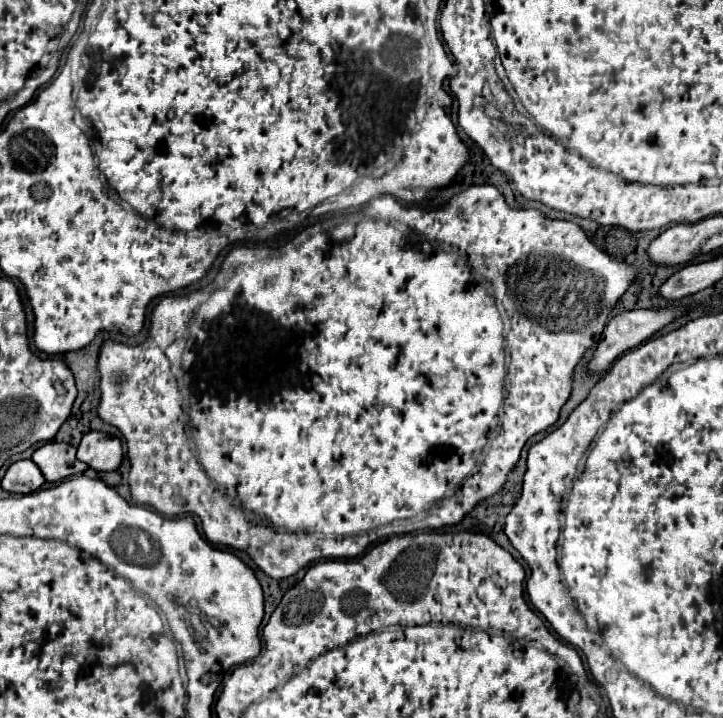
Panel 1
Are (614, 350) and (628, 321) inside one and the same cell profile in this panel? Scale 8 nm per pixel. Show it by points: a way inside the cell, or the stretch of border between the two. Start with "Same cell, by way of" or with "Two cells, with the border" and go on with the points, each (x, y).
Same cell, by way of (624, 336)

